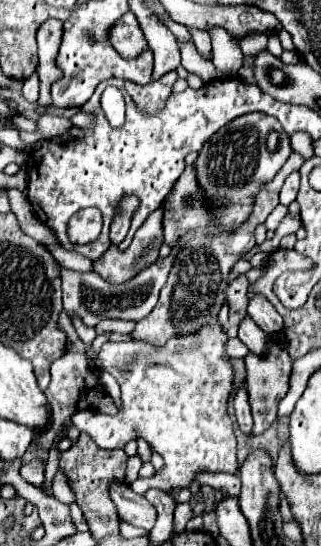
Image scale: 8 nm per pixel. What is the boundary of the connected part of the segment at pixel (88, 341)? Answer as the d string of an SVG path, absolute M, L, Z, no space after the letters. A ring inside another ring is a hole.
M76 318L74 322L76 322L76 332L78 332L80 340L86 344L86 348L92 348L92 342L94 342L94 338L96 338L94 328L86 328L86 326L82 324L82 320L80 320L80 318Z

